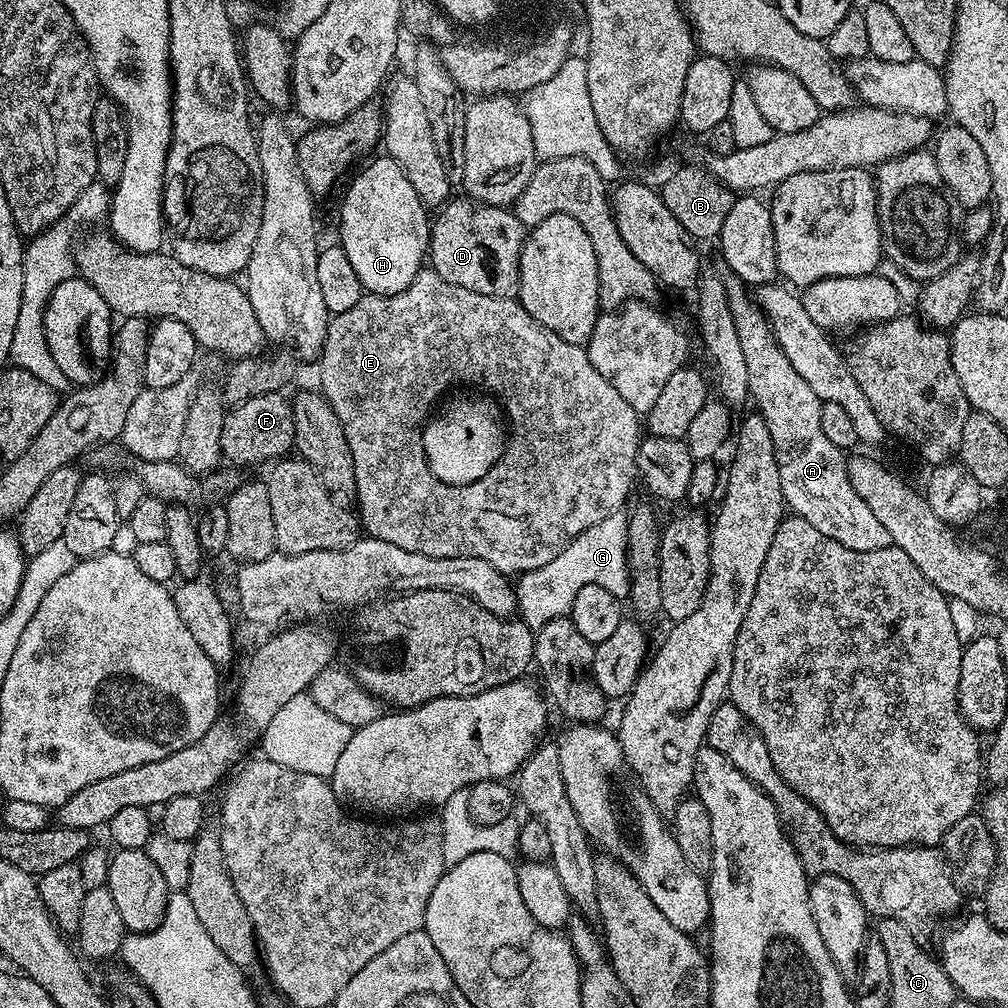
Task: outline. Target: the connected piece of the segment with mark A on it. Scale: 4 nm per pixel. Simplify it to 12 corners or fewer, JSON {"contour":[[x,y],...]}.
{"contour":[[728,274],[748,391],[785,505],[850,550],[889,547],[826,439],[818,394]]}

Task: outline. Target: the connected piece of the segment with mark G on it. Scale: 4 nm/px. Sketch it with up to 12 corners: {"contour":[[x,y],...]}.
{"contour":[[628,516],[578,534],[546,566],[519,573],[519,619],[568,616],[591,584],[627,597]]}

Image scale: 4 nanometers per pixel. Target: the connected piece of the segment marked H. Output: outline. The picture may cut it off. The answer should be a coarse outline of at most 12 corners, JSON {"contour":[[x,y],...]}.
{"contour":[[380,154],[340,204],[338,244],[365,293],[425,267],[430,212]]}

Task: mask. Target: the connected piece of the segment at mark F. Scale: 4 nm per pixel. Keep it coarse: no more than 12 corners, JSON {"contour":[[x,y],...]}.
{"contour":[[283,391],[229,407],[220,454],[240,464],[293,451]]}

